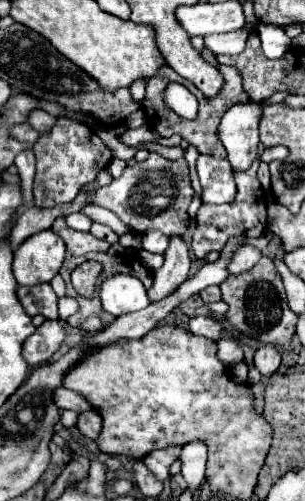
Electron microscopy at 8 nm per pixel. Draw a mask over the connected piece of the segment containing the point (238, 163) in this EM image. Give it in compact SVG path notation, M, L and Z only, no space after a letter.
M255 100L231 106L221 118L217 134L227 150L227 160L233 170L247 170L251 162L257 160L259 122L261 104Z

